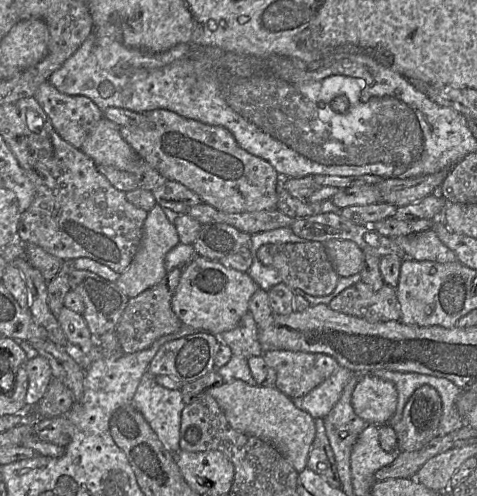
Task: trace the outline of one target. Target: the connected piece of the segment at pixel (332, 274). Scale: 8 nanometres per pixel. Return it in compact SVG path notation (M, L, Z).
M321 242L266 244L258 249L257 255L264 265L273 267L279 272L282 282L291 290L303 290L312 296L331 294L340 278L329 259L324 243Z

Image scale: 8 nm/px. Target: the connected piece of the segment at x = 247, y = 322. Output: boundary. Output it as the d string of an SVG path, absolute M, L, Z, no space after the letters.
M250 311L241 318L234 329L223 332L216 337L218 337L219 343L229 346L234 355L249 358L263 354L258 340L258 326Z

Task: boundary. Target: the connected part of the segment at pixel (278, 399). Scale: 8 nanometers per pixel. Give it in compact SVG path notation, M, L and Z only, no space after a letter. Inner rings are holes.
M237 379L212 386L203 393L210 394L217 401L233 429L269 442L299 473L307 468L316 435L315 419L298 409L292 399L274 385L251 386Z

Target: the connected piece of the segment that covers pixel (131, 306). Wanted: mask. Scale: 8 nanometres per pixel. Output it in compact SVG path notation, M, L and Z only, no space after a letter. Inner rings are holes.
M174 268L156 285L146 289L139 295L129 298L127 305L116 327L119 349L124 354L131 354L150 347L162 336L177 332L181 320L171 307L171 300L179 283L183 268Z

